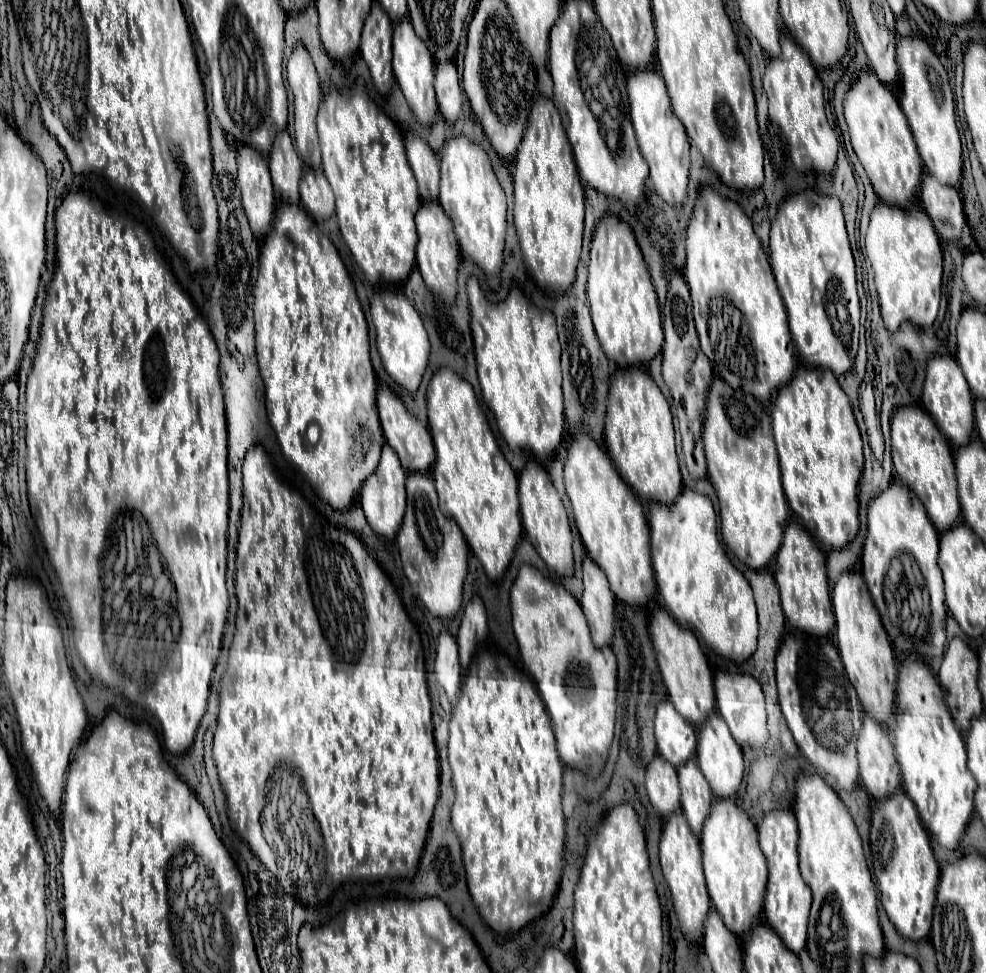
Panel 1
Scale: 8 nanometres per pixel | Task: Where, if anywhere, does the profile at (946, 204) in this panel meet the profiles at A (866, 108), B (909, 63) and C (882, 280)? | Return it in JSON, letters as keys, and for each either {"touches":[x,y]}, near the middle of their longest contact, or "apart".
{"A":{"touches":[919,184]},"B":{"touches":[939,180]},"C":{"touches":[932,223]}}

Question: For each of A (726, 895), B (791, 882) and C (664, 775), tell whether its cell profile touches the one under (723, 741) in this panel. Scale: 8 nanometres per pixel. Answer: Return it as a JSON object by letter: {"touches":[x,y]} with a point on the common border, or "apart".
{"A":{"touches":[724,799]},"B":"apart","C":"apart"}

